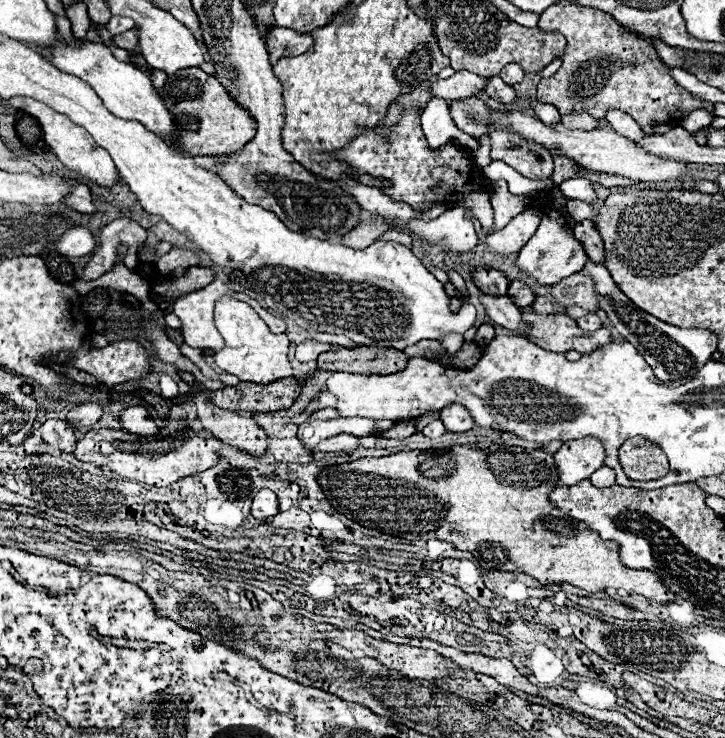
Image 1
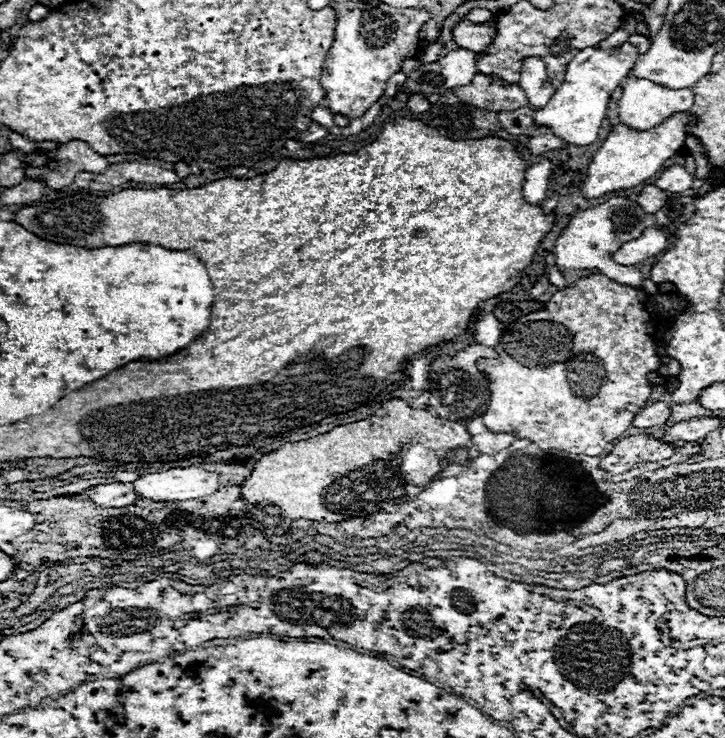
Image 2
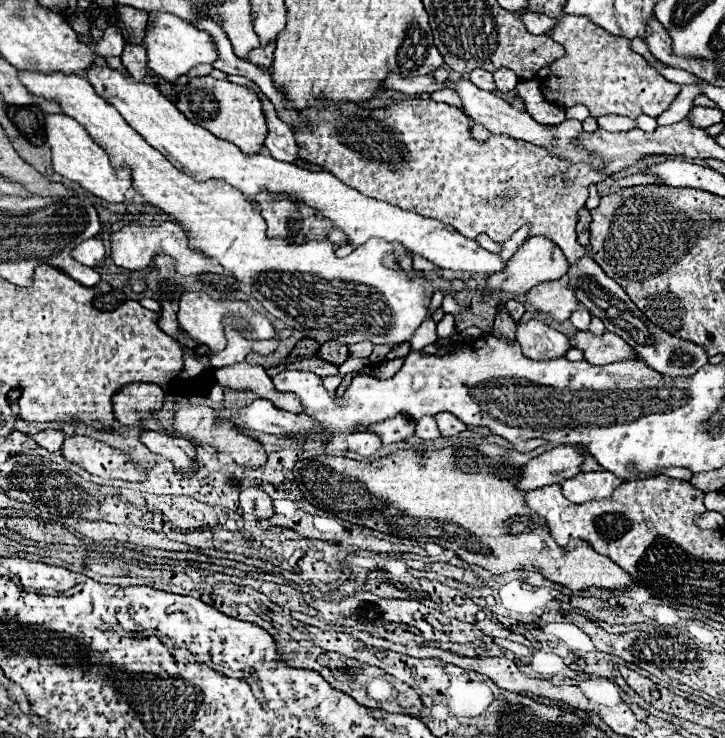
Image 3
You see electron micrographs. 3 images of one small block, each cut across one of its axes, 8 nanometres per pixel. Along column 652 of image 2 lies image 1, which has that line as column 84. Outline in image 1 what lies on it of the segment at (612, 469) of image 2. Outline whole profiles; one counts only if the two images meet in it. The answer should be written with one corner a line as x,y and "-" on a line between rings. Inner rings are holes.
166,420
162,424
164,426
160,426
158,434
154,436
138,436
126,430
112,430
112,428
90,430
82,440
78,440
74,456
94,466
118,470
118,476
144,482
156,488
170,486
180,478
194,476
218,464
220,450
226,446
218,438
200,436
202,432
200,426
192,428
192,424
184,424
182,420

